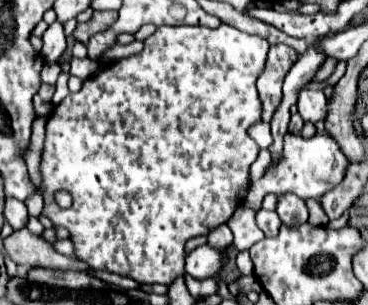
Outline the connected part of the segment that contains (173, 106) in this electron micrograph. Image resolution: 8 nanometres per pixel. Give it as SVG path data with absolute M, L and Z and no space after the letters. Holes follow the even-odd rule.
M221 25L217 29L207 27L157 27L157 31L145 39L145 47L139 55L131 55L127 59L119 59L113 65L101 69L97 75L89 77L83 87L77 93L67 95L49 115L47 119L47 137L41 153L41 177L43 177L43 215L51 219L53 225L65 227L69 231L69 239L75 247L75 257L89 263L93 269L111 271L123 277L131 277L139 283L161 283L171 285L177 277L183 275L183 259L185 259L185 243L191 237L197 235L209 235L215 227L227 223L227 219L233 215L237 207L237 199L245 195L247 175L251 163L257 159L259 147L255 147L255 141L249 137L247 129L261 121L263 105L257 93L257 79L263 73L265 57L269 51L269 43L263 37L243 33L235 27ZM57 189L65 189L73 195L73 205L69 209L61 209L53 201L53 193Z

